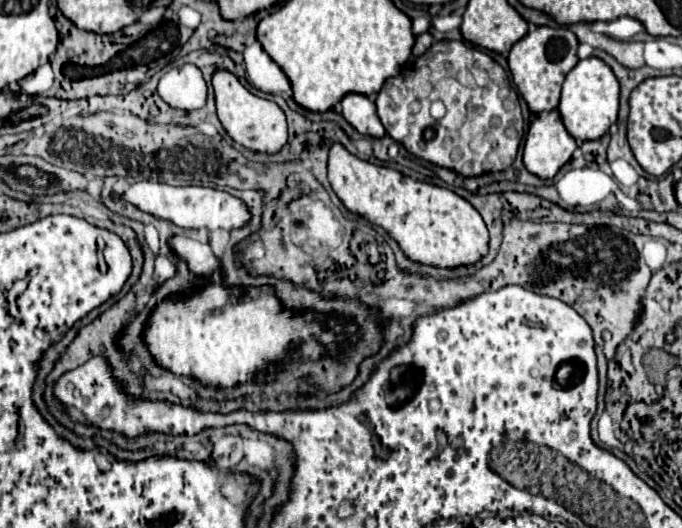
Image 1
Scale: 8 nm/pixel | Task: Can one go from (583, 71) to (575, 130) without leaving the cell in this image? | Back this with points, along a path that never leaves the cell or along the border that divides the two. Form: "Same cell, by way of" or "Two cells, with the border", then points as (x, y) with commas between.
Same cell, by way of (584, 83), (590, 106), (579, 131)

